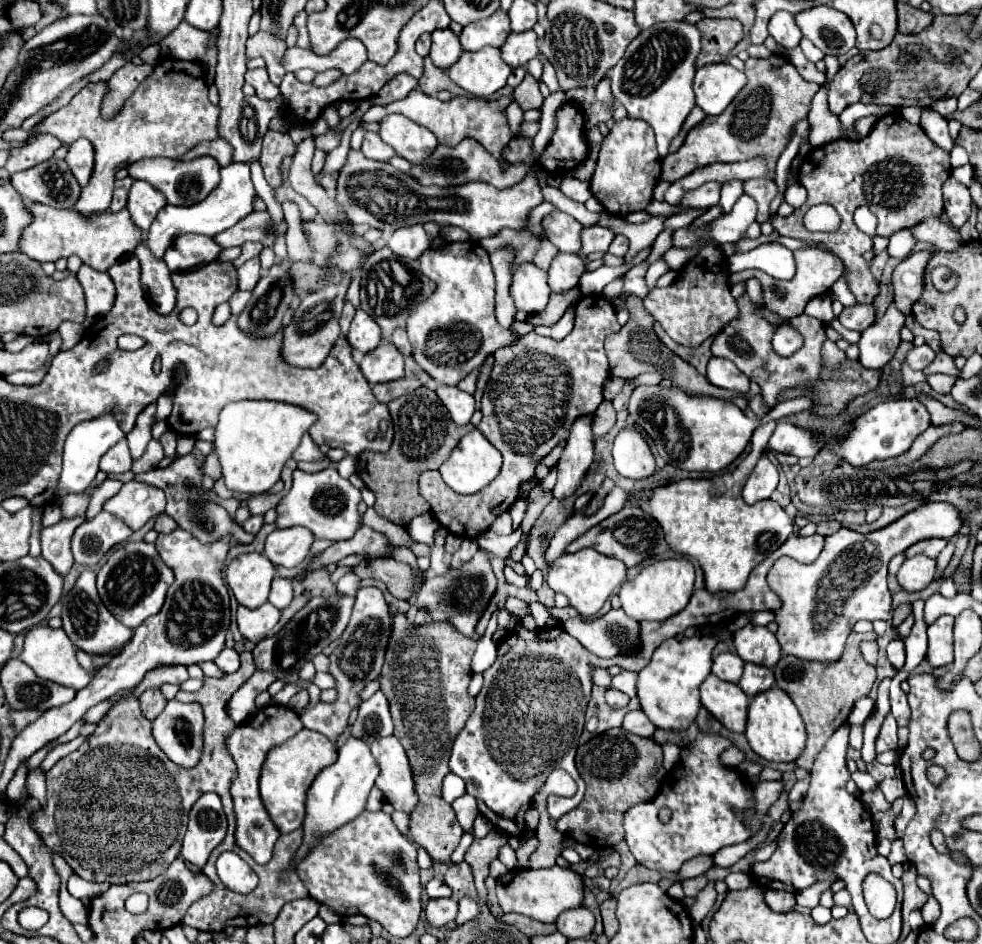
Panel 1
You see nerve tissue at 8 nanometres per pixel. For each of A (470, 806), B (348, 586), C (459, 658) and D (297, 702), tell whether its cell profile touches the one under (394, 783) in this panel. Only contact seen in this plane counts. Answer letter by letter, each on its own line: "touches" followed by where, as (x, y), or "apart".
A: apart
B: apart
C: touches (410, 769)
D: apart

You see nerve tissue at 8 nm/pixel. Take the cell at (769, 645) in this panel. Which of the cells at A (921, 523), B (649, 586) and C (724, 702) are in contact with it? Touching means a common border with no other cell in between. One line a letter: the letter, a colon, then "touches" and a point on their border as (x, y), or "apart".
A: touches (779, 643)
B: apart
C: apart

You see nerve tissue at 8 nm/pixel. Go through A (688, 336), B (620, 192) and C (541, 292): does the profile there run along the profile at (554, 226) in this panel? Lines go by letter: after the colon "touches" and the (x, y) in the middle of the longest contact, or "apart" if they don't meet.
A: apart
B: apart
C: apart

